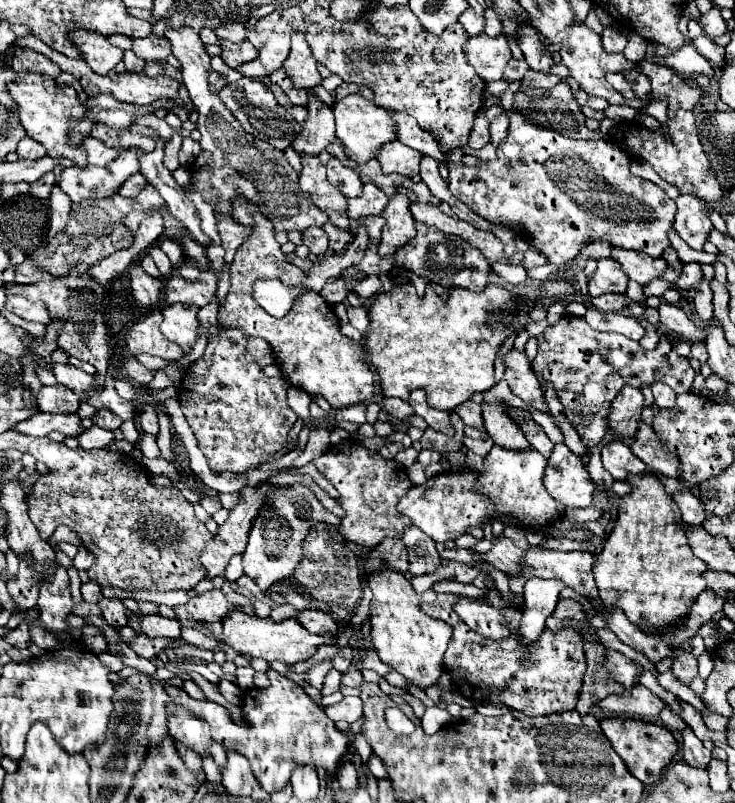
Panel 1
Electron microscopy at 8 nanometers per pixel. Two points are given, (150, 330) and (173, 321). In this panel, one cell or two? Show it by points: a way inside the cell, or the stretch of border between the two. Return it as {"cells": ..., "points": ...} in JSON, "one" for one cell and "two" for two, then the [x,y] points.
{"cells":"two","points":[[160,308],[162,316],[160,331],[162,331],[164,337],[168,339],[168,341],[178,343],[178,345],[185,351],[185,354]]}

